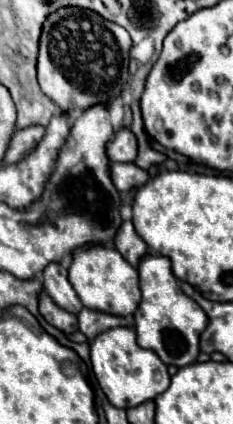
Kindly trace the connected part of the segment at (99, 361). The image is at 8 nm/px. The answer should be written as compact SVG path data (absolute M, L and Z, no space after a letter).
M114 327L92 339L90 359L98 385L114 407L136 407L148 399L156 399L156 395L166 391L170 385L170 375L162 359L150 349L142 349L136 343L136 331L130 327Z

